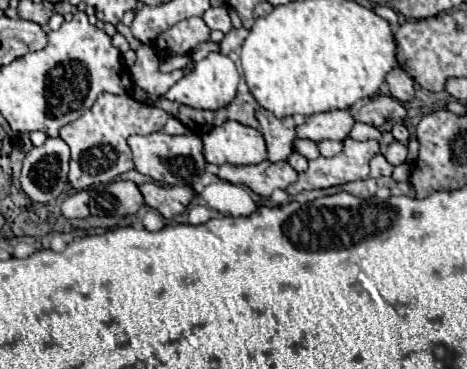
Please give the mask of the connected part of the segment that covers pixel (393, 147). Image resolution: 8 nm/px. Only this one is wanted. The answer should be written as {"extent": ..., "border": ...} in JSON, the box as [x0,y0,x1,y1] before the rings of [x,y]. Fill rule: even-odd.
{"extent":[384,141,408,165],"border":[[[394,141],[394,143],[390,143],[390,145],[384,149],[384,157],[386,157],[386,161],[392,163],[392,165],[404,163],[404,161],[406,161],[406,153],[408,153],[408,149],[406,149],[406,145],[402,145],[400,141]]]}

